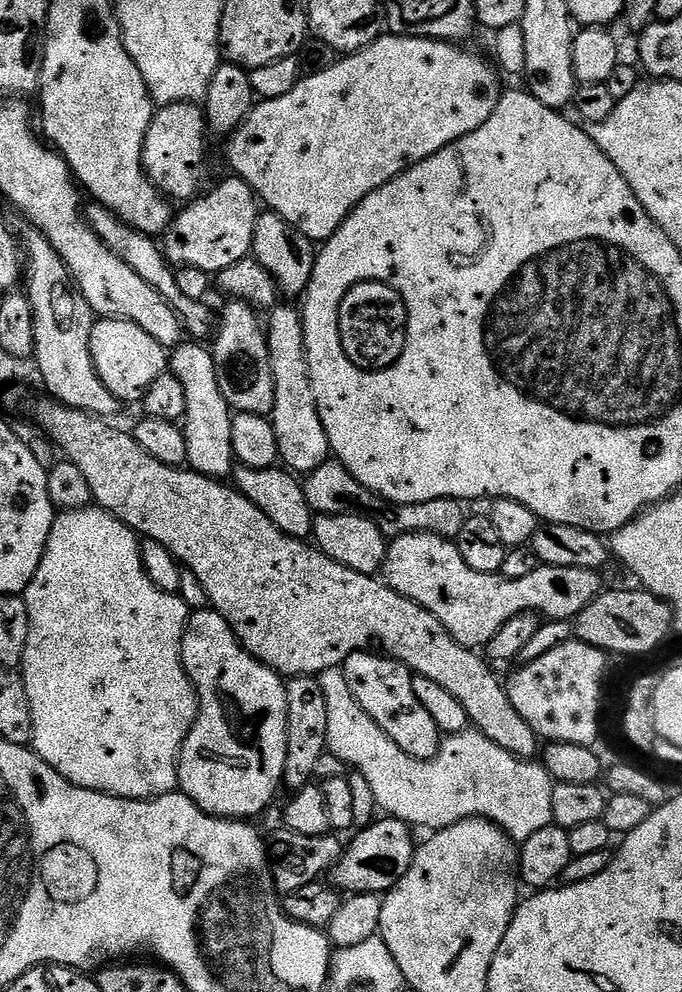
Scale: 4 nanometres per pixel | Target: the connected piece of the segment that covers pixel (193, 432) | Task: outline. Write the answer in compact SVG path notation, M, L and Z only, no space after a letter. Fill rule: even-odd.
M181 342L171 349L170 370L182 382L186 390L186 414L182 421L186 438L187 467L193 472L205 474L231 473L234 468L232 454L232 418L234 409L228 400L222 398L222 390L218 386L218 374L214 366L214 358L207 347L200 342Z

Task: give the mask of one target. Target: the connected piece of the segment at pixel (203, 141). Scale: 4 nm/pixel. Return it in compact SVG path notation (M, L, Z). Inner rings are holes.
M178 102L157 107L153 111L152 121L144 139L144 172L151 178L152 185L173 201L191 201L201 191L200 179L204 176L204 159L208 156L209 136L206 113L199 103Z

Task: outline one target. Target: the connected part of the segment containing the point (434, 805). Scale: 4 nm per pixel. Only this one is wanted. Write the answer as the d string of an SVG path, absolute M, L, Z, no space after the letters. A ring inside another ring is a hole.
M343 667L321 672L318 679L322 694L326 694L328 752L336 755L342 763L349 764L349 769L360 772L366 782L370 782L376 807L381 813L417 829L420 827L428 828L427 830L449 828L463 820L491 820L503 828L511 840L517 842L523 842L530 838L530 834L538 834L538 830L552 824L550 794L554 781L551 774L544 769L543 763L521 760L519 756L502 750L502 746L490 742L490 738L475 730L445 735L440 753L433 760L410 758L410 754L397 746L384 733L382 726L378 726L378 722L374 722L374 718L370 718L370 714L366 714L362 706L358 706L350 685L346 683Z

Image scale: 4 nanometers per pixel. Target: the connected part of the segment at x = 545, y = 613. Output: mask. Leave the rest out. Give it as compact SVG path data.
M429 532L397 536L388 545L383 579L398 594L430 610L462 646L483 649L519 612L534 612L548 620L575 621L576 615L600 595L601 573L595 568L541 564L526 578L506 578L495 572L479 572L466 566L455 543Z

